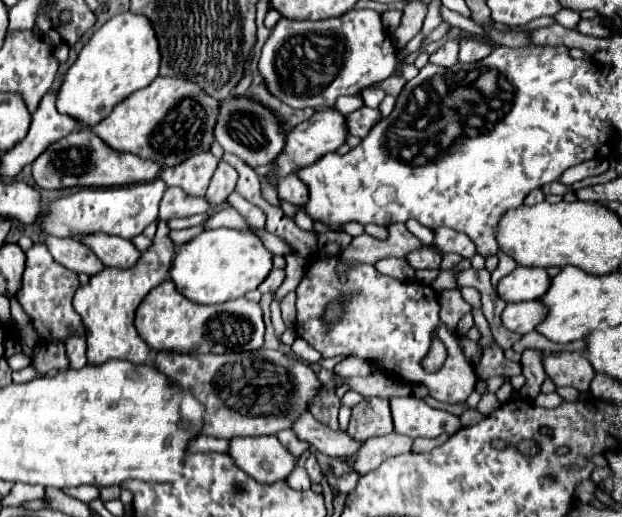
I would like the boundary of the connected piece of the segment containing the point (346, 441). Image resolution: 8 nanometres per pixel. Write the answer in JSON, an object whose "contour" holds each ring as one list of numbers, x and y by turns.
{"contour":[[306,412,304,420,296,422,296,436,300,436,300,440,310,442,316,450,320,450,326,456,354,456,364,442,354,440,348,432,340,432,340,430,330,430,328,426,324,426,322,422,318,422,310,412]]}

